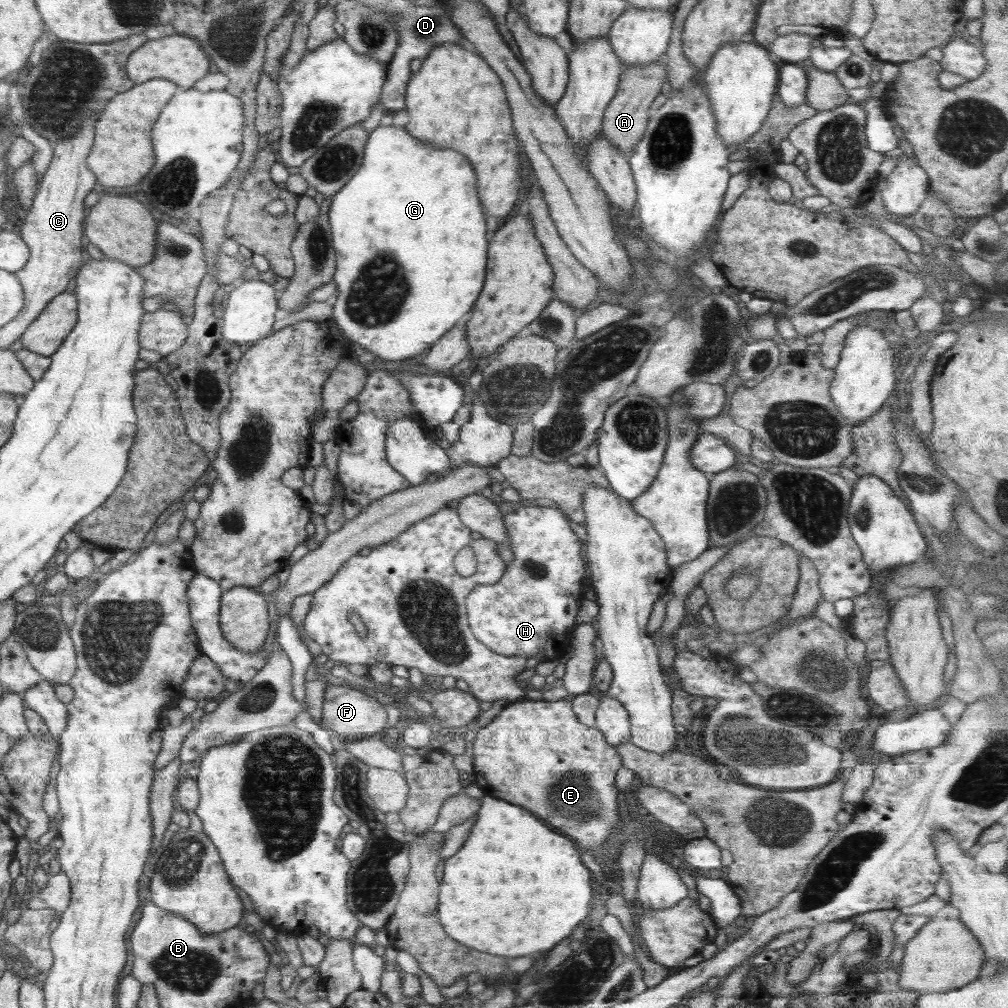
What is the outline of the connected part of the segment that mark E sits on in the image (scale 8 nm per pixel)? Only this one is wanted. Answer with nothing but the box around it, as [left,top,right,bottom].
[473,699,622,854]

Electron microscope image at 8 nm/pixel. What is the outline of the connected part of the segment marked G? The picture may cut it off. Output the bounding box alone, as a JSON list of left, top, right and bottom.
[327,125,488,360]

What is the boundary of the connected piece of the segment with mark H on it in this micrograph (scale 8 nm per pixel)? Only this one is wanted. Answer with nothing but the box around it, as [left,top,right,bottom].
[466,507,588,660]

